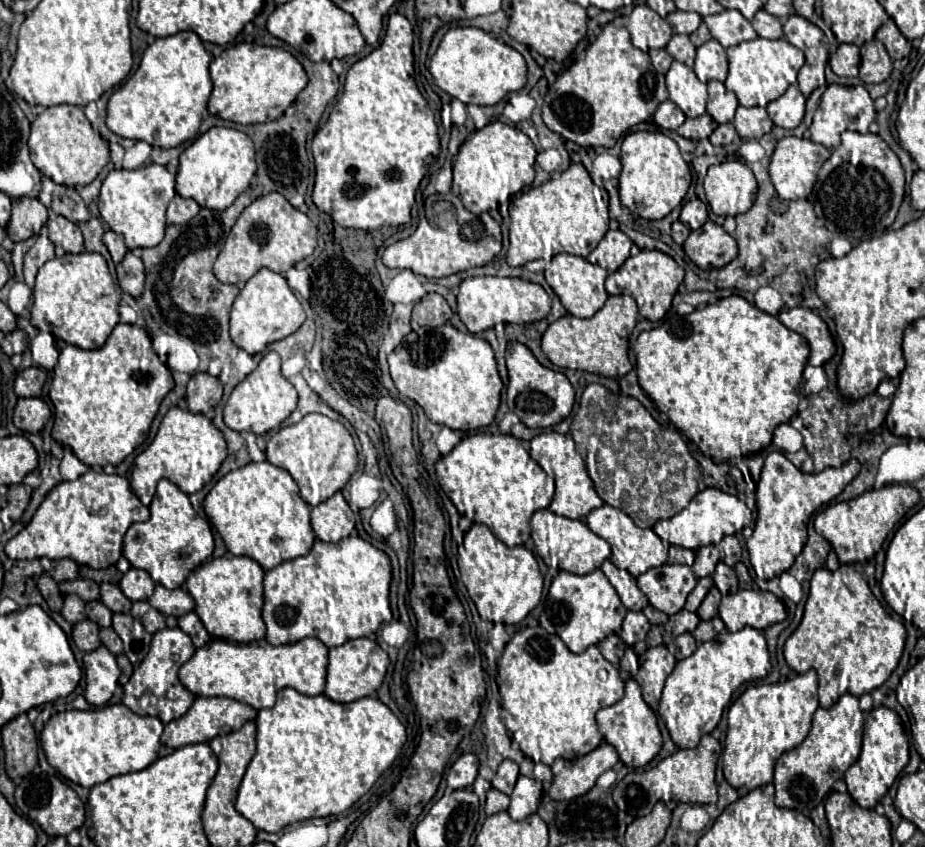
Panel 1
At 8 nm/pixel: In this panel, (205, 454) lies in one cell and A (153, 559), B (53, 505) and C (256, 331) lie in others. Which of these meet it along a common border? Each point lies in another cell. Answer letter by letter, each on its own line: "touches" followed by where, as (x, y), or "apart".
A: touches (172, 483)
B: touches (135, 493)
C: apart

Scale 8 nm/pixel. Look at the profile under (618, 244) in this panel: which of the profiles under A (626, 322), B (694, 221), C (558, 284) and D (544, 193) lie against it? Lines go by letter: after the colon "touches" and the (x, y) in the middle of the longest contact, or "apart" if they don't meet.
A: apart
B: apart
C: touches (597, 264)
D: touches (597, 243)

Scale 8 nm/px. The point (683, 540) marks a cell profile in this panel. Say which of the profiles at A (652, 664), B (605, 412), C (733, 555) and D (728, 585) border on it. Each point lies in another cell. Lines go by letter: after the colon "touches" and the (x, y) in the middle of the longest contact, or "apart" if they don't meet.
A: apart
B: touches (675, 513)
C: touches (727, 535)
D: apart

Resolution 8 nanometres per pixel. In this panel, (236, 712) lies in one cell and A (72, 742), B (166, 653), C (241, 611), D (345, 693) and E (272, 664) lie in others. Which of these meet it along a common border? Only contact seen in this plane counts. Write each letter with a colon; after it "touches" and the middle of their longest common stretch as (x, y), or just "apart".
A: touches (161, 734)
B: touches (182, 714)
C: apart
D: apart
E: touches (231, 698)

